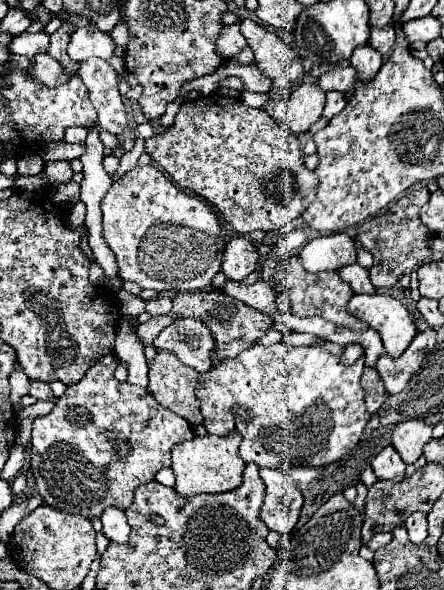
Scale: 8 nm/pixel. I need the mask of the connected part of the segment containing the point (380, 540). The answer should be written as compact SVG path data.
M390 532L378 533L366 544L366 546L372 551L376 551L376 549L386 546L391 540L392 534Z

